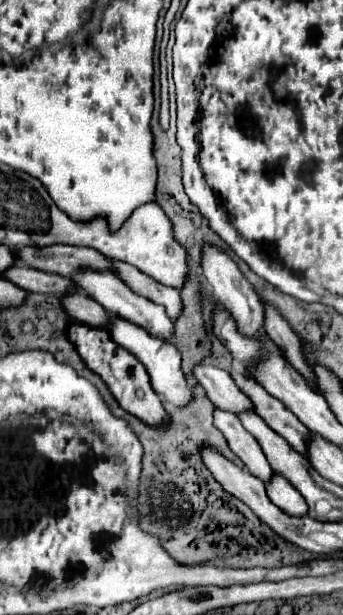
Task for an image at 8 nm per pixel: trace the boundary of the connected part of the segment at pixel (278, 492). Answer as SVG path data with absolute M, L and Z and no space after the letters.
M278 472L272 474L272 480L266 484L266 492L268 498L290 516L304 516L308 512L304 496L300 496L300 492L292 488L292 484L288 484L288 480L284 480Z

